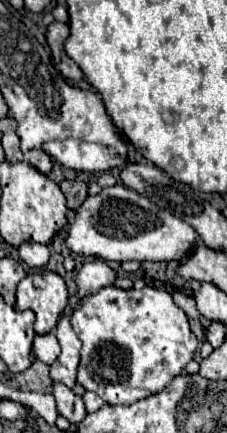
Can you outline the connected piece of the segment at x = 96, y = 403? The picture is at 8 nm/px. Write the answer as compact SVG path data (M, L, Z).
M85 392L83 396L83 402L85 402L85 410L87 412L97 412L105 402L103 402L103 398L99 398L95 392Z

